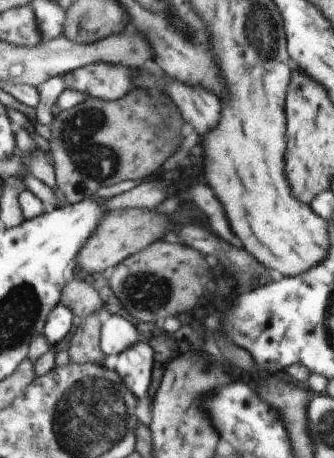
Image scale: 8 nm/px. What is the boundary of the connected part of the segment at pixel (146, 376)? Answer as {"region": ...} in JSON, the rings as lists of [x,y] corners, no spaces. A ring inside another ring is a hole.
{"region":[[[137,341],[117,356],[107,356],[105,365],[123,376],[127,387],[143,399],[149,393],[153,377],[155,351],[149,343]]]}

